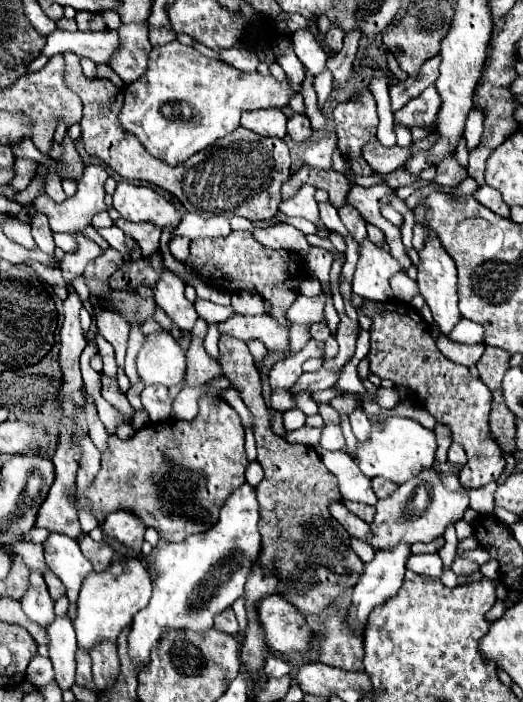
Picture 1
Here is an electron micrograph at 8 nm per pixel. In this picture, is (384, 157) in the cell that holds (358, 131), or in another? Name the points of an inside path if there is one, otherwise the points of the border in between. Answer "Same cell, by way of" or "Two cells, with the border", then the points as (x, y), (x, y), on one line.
Two cells, with the border (373, 138), (372, 142), (369, 142), (362, 146), (361, 160), (366, 161), (375, 170), (376, 174)

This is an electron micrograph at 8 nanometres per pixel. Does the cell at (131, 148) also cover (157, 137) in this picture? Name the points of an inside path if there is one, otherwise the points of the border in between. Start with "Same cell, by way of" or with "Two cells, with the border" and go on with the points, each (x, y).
Two cells, with the border (120, 123), (122, 123), (125, 131), (131, 132), (138, 138), (142, 146), (148, 151), (148, 154), (151, 154), (158, 160), (163, 160), (166, 164)

